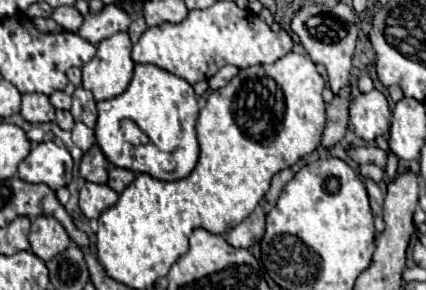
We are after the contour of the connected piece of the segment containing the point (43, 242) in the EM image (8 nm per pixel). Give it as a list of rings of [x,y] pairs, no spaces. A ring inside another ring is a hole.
[[[37,216],[31,224],[29,242],[33,254],[47,262],[53,256],[61,254],[71,244],[71,238],[53,216]]]

